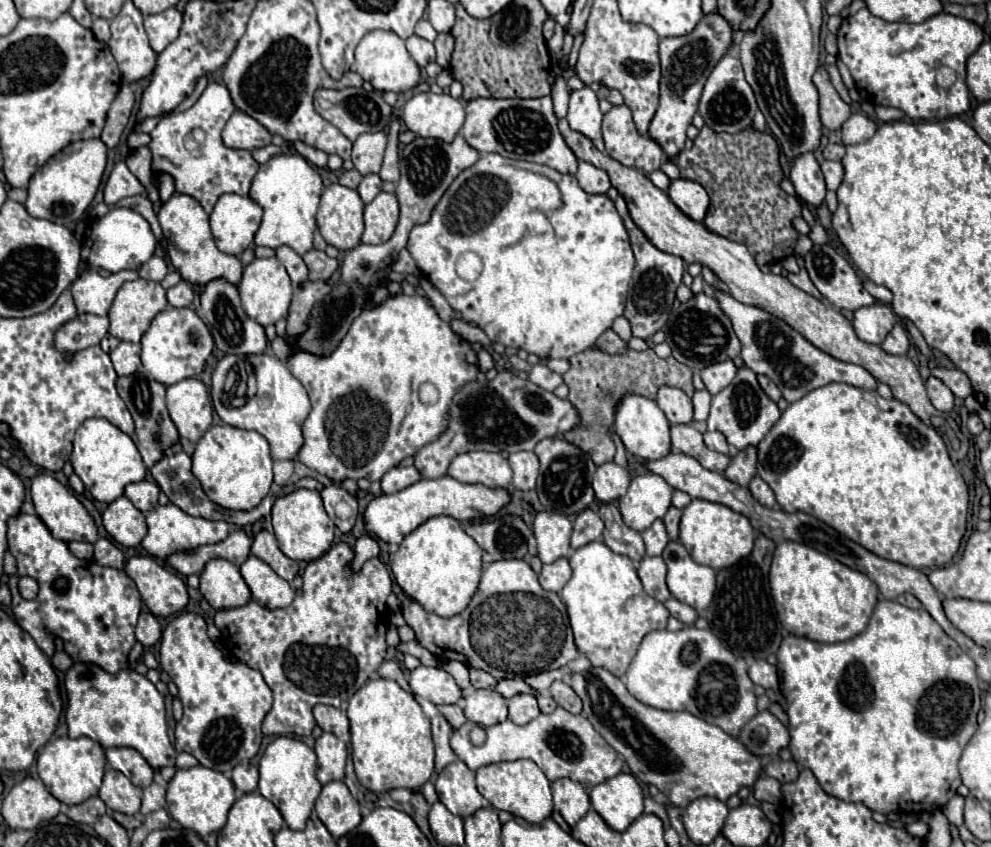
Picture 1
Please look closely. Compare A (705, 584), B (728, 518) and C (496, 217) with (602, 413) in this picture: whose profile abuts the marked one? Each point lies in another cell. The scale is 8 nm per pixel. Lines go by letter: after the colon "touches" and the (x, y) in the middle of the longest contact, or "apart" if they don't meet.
A: apart
B: apart
C: touches (581, 351)

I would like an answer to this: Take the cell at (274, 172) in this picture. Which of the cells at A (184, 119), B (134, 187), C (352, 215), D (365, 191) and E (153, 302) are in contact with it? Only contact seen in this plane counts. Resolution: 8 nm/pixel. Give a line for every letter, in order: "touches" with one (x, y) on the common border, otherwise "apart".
A: touches (253, 178)
B: apart
C: touches (318, 206)
D: apart
E: apart

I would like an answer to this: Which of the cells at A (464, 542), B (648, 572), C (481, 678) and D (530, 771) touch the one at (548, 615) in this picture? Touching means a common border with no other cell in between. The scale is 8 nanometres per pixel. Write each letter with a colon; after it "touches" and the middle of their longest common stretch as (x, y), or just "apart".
A: touches (454, 614)
B: apart
C: touches (483, 670)
D: apart

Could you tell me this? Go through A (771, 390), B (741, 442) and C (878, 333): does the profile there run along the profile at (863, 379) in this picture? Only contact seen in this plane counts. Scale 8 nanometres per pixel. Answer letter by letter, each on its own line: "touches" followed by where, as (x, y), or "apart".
A: touches (773, 382)
B: touches (751, 369)
C: apart

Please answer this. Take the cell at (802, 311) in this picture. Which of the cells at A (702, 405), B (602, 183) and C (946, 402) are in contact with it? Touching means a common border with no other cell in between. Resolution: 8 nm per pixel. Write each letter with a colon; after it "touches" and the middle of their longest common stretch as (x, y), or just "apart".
A: apart
B: touches (599, 168)
C: touches (931, 401)

